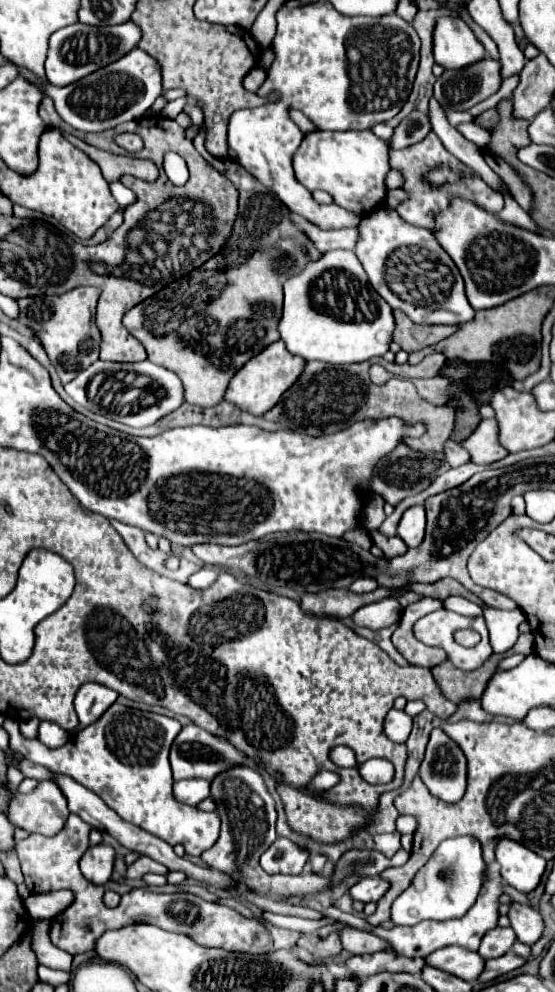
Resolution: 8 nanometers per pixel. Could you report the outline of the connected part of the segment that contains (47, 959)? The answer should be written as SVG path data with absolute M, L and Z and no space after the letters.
M37 920L31 942L33 942L33 952L39 960L39 964L45 964L45 966L57 968L57 970L69 970L73 956L59 950L57 946L53 946L49 940L51 940L49 938L49 920Z

